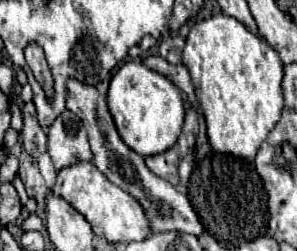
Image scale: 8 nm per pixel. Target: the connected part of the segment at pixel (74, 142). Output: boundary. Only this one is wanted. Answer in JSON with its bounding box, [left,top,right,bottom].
[48,110,92,170]

